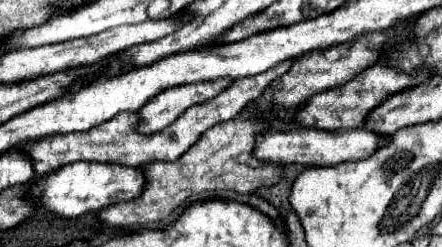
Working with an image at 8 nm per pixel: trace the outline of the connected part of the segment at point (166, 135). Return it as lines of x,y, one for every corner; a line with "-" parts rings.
285,60
285,64
279,64
277,68
271,68
269,72
257,74
257,76
249,76
245,80
233,80
233,84
225,90
221,90
221,94
217,94
213,100
207,100
205,104
195,104
193,108
189,108
185,114
181,114
169,128
165,128
163,132
145,136
139,134
135,130
137,126
137,116
133,112
121,112
115,118
93,126
91,130
85,132
71,132
71,134
57,134
57,136
45,136
45,138
37,138
37,140
29,140
21,146
17,146
17,150
21,150
23,154
27,154
33,160
33,170
35,176
43,176
49,174
65,164
77,162
77,160
87,160
87,162
115,162
115,164
123,164
123,166
143,166
147,162
173,162
179,156
183,156
191,144
195,144
199,140
199,136
203,132
207,132
207,128
213,128
221,122
231,120
233,116
237,116
249,102
253,102
255,98
261,96
261,92
275,82
277,78
281,78
293,60

